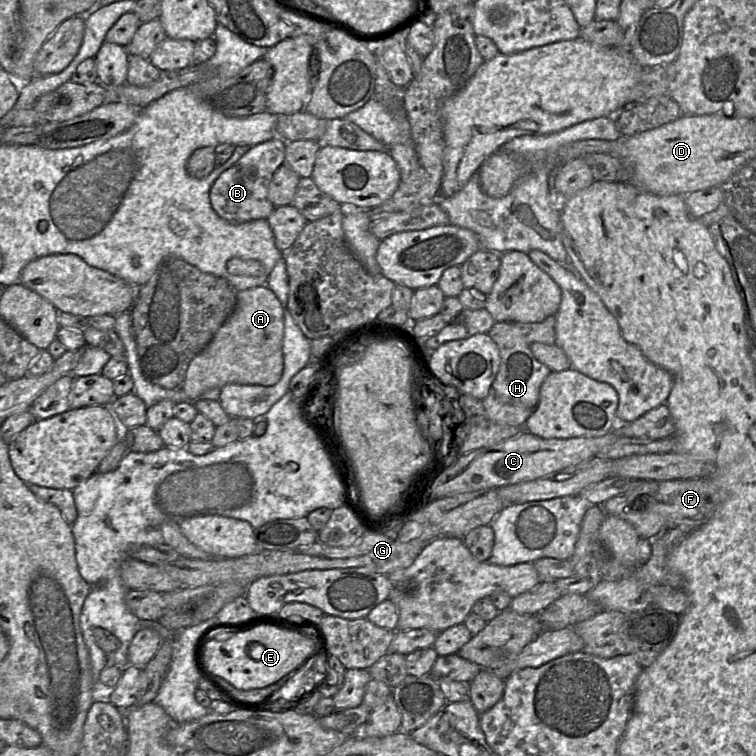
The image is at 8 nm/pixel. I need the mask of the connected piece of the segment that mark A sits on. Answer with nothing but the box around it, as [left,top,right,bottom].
[182,285,284,400]

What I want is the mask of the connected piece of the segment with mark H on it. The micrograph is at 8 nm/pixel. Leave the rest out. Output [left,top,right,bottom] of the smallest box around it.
[482,315,556,427]

